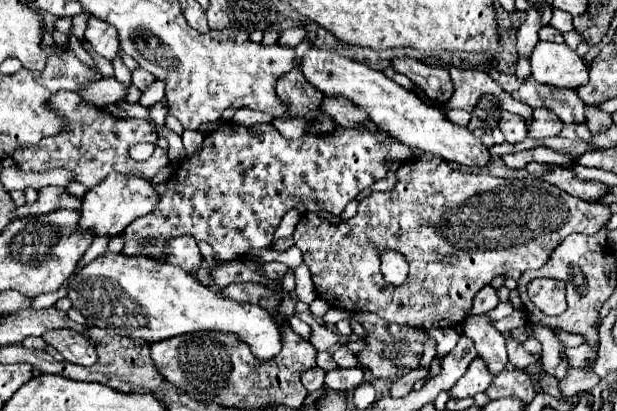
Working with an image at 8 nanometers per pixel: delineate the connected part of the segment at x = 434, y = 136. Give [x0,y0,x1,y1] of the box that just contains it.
[301,48,489,166]

